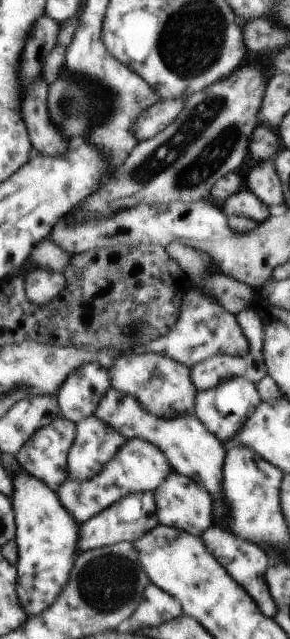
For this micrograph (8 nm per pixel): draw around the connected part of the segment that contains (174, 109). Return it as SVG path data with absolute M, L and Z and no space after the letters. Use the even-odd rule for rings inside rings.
M175 99L175 101L159 101L155 103L151 109L143 111L133 125L133 133L137 135L137 141L147 141L151 137L155 137L157 133L161 133L169 123L173 123L173 119L181 113L183 109L183 101Z

